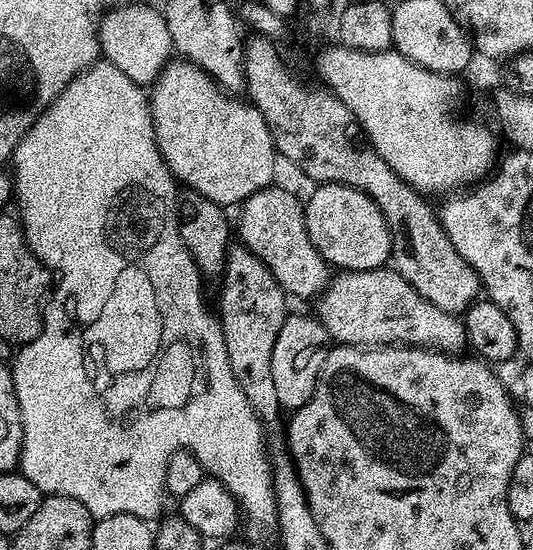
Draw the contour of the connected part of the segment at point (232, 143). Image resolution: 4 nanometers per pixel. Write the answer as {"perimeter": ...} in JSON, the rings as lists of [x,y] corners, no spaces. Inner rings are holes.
{"perimeter":[[[169,61],[150,87],[150,105],[160,155],[181,187],[206,196],[206,200],[214,200],[219,206],[236,208],[254,196],[254,192],[273,185],[275,178],[272,177],[278,163],[276,141],[272,139],[272,130],[262,112],[239,97],[225,94],[216,81],[193,62]]]}

